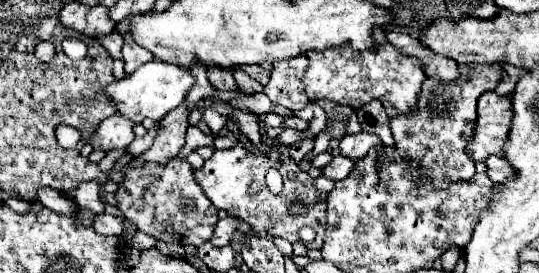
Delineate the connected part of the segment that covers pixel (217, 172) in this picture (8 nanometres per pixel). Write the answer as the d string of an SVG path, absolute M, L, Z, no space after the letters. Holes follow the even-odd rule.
M264 136L260 140L266 146L266 150L260 150L256 146L246 148L246 146L242 146L242 142L238 142L230 150L214 150L212 158L208 158L204 162L204 166L194 172L194 178L216 208L222 208L230 216L242 218L244 222L250 224L250 228L252 228L250 236L284 238L294 244L294 242L298 242L298 230L302 226L310 226L316 230L322 230L326 226L326 192L320 192L314 186L314 180L292 160L290 146L282 146L280 140L266 140ZM272 148L276 148L280 154L280 158L276 162L266 158L266 152ZM270 168L280 170L280 174L284 176L284 190L278 196L272 194L264 184L264 176ZM288 172L296 172L296 180L290 180ZM292 200L302 200L304 204L308 204L306 218L290 216L288 204L292 204Z

